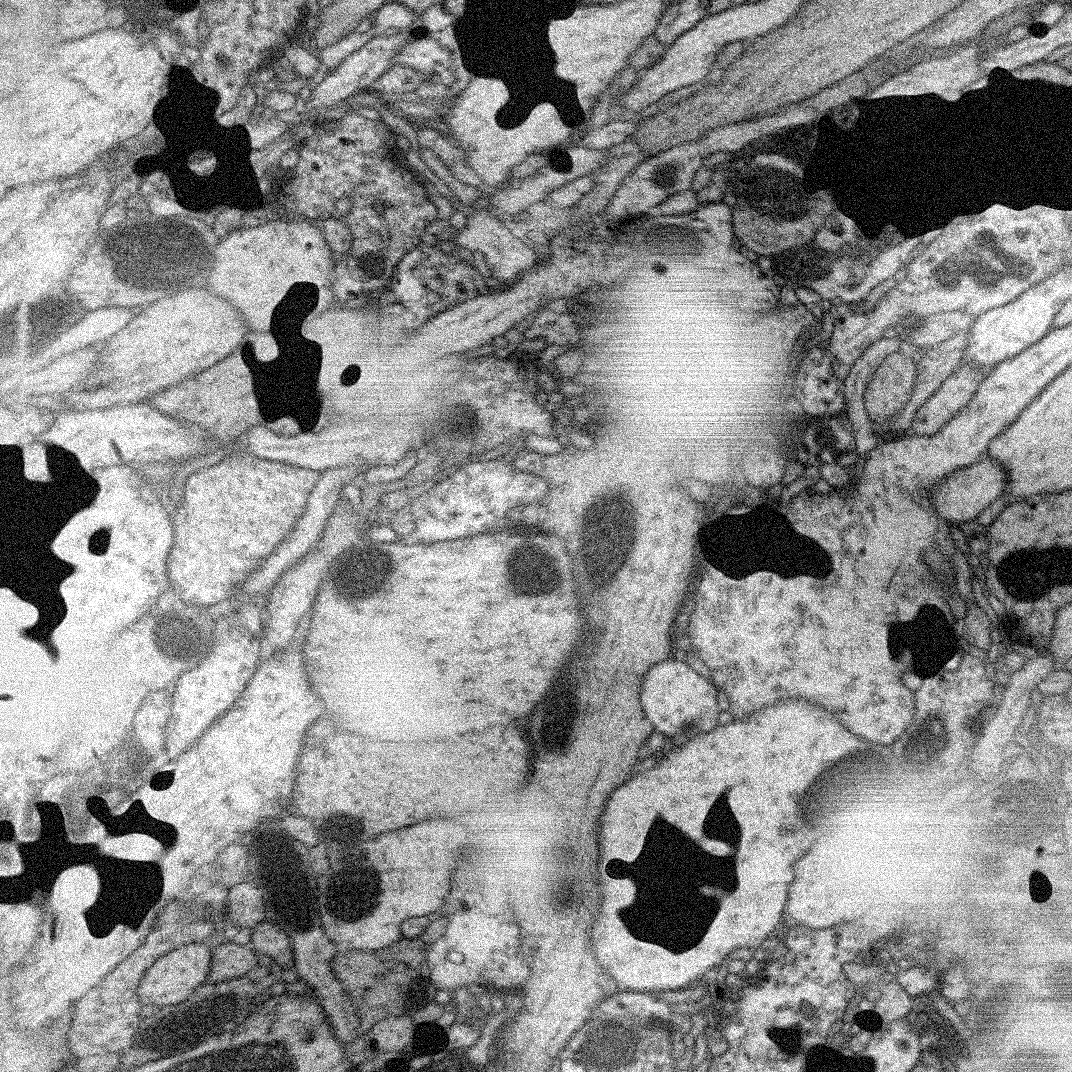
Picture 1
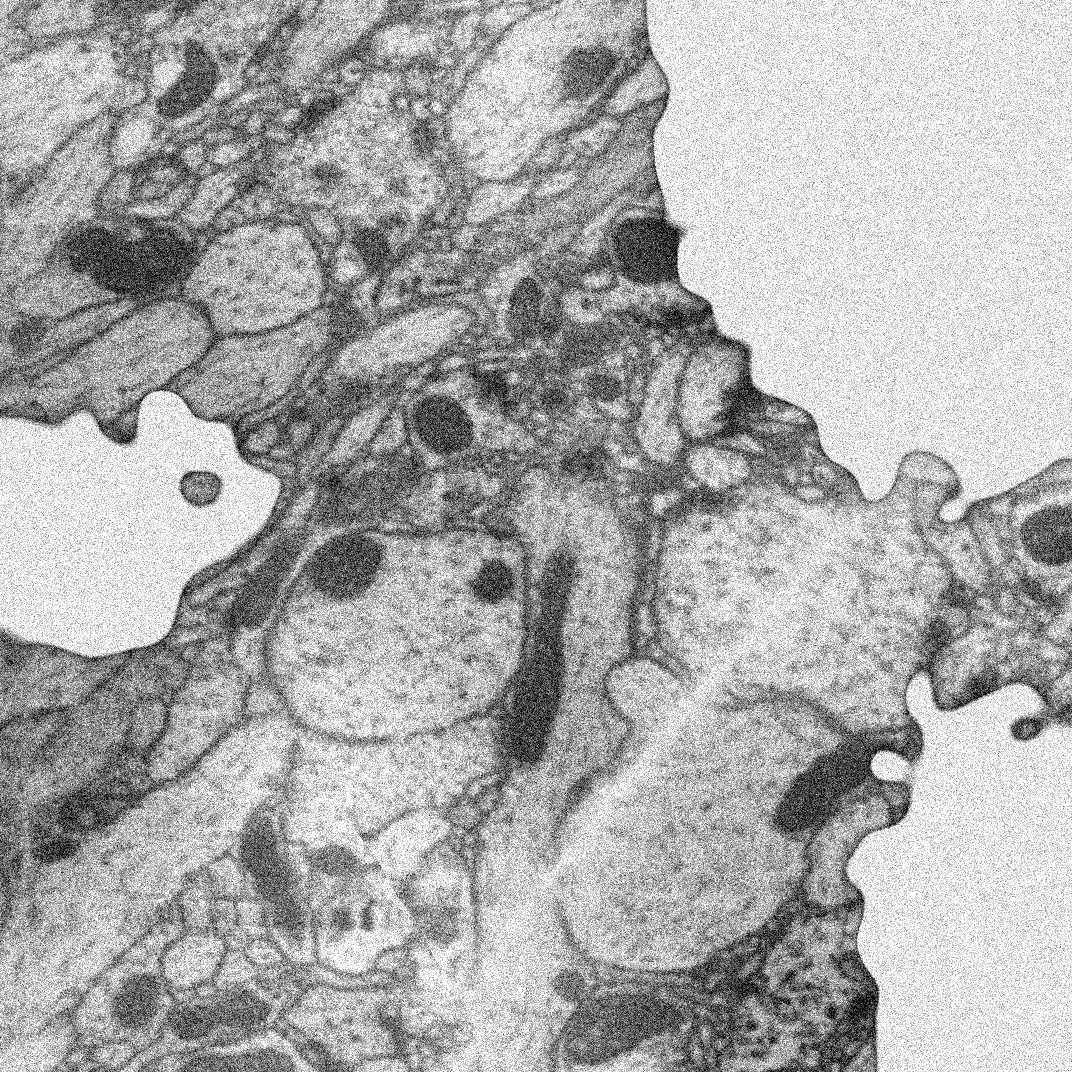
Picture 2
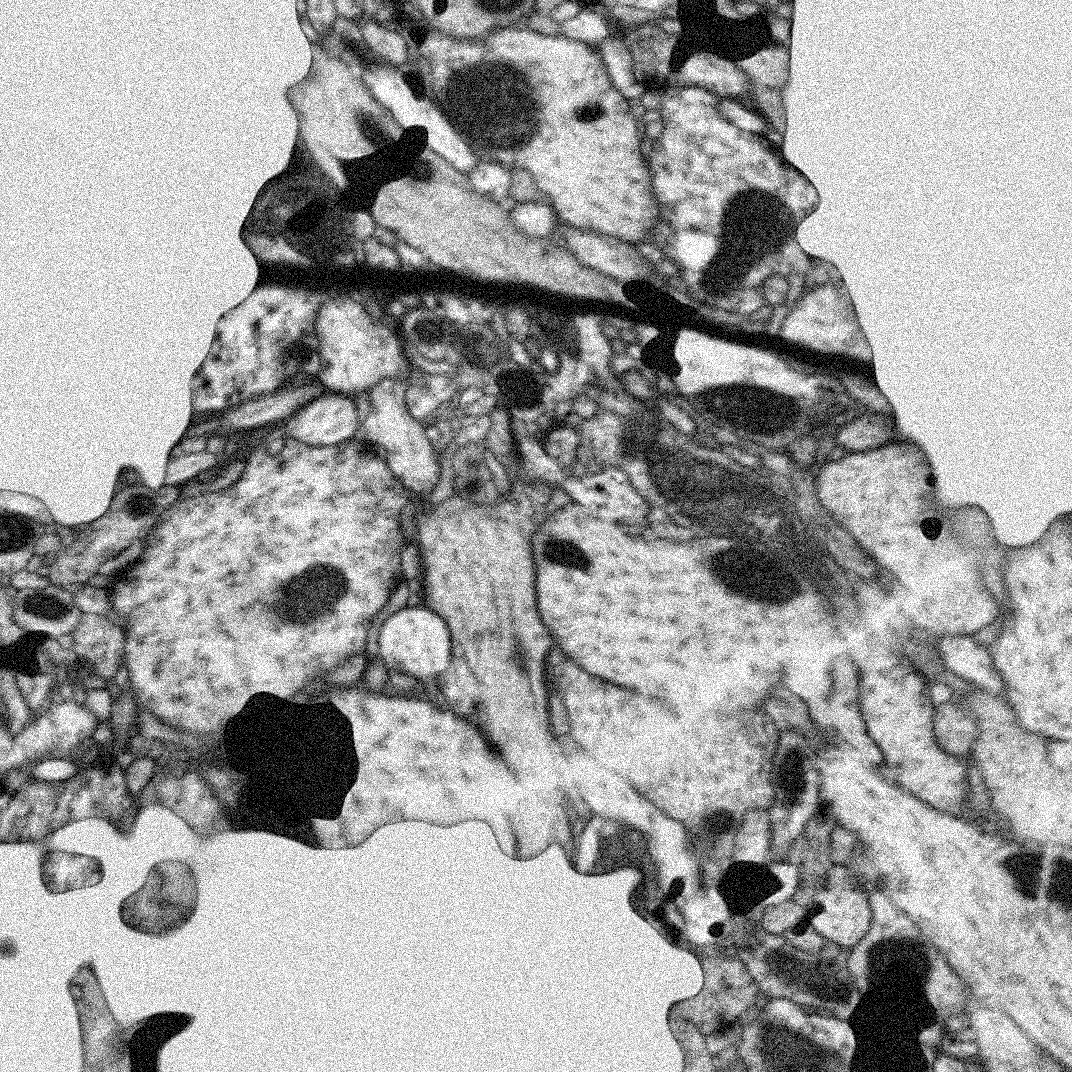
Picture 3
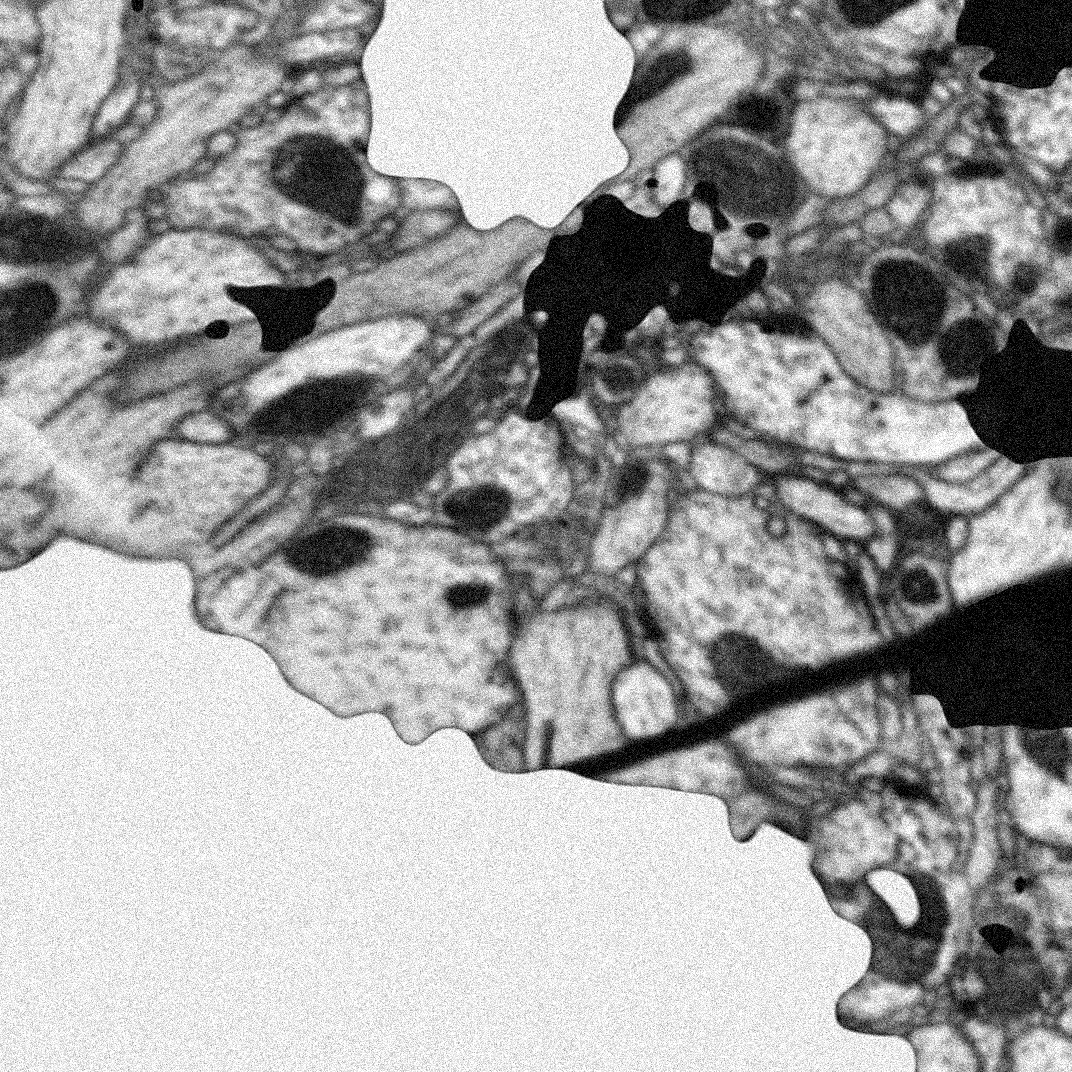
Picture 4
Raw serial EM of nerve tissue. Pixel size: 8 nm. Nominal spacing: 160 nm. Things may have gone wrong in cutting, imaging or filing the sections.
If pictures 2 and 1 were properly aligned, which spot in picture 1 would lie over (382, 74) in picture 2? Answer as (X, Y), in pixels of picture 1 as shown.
(366, 88)

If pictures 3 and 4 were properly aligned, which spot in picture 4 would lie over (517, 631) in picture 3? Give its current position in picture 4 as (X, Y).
(543, 673)

